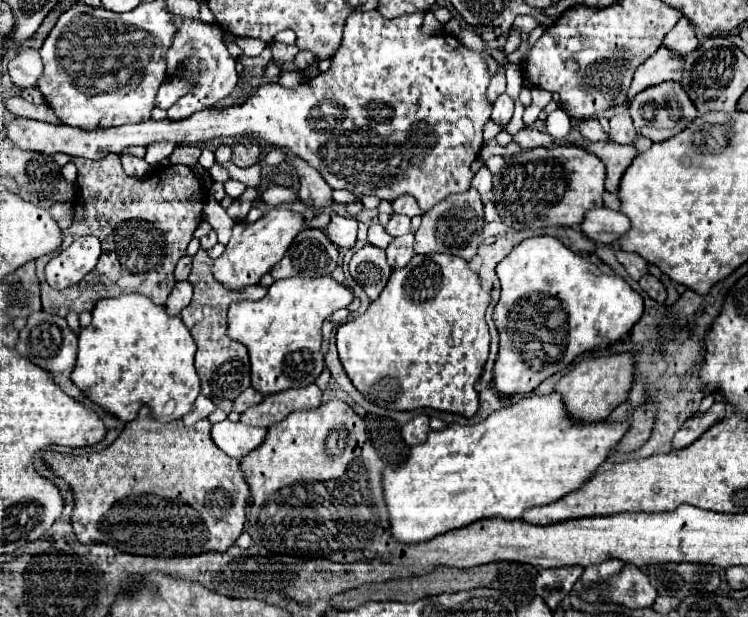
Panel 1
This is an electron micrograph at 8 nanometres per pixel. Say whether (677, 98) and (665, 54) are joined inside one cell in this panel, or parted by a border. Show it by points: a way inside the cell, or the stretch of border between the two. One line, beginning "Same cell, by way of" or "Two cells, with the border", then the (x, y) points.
Two cells, with the border (630, 103), (641, 91), (645, 91), (645, 89), (653, 87), (653, 85), (659, 85), (663, 81), (680, 82)

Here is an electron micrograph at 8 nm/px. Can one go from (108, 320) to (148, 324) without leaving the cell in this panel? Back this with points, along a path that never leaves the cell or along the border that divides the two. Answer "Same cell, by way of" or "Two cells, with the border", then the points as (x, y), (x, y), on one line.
Same cell, by way of (118, 329)

